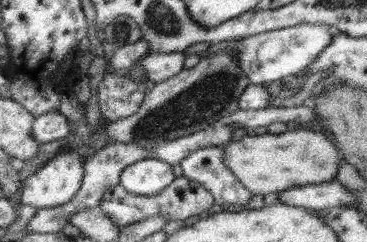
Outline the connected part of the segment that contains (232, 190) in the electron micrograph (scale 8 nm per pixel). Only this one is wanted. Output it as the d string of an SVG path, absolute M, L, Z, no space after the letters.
M221 145L191 151L179 160L181 176L198 182L210 191L215 204L231 209L241 209L249 202L251 193L224 165Z

